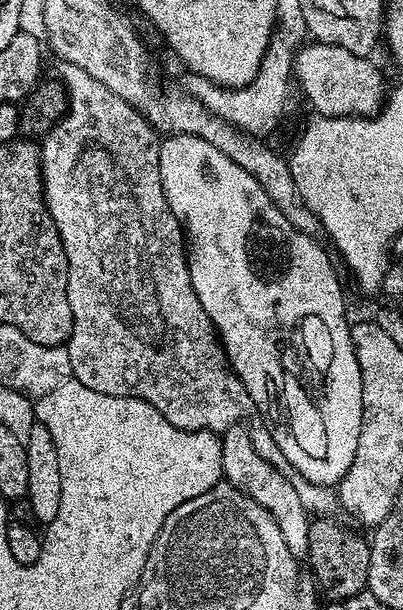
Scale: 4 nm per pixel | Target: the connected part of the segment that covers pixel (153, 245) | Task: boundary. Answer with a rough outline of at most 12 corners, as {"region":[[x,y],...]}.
{"region":[[60,61],[40,179],[72,377],[179,429],[245,419],[310,501],[194,295],[161,134]]}

